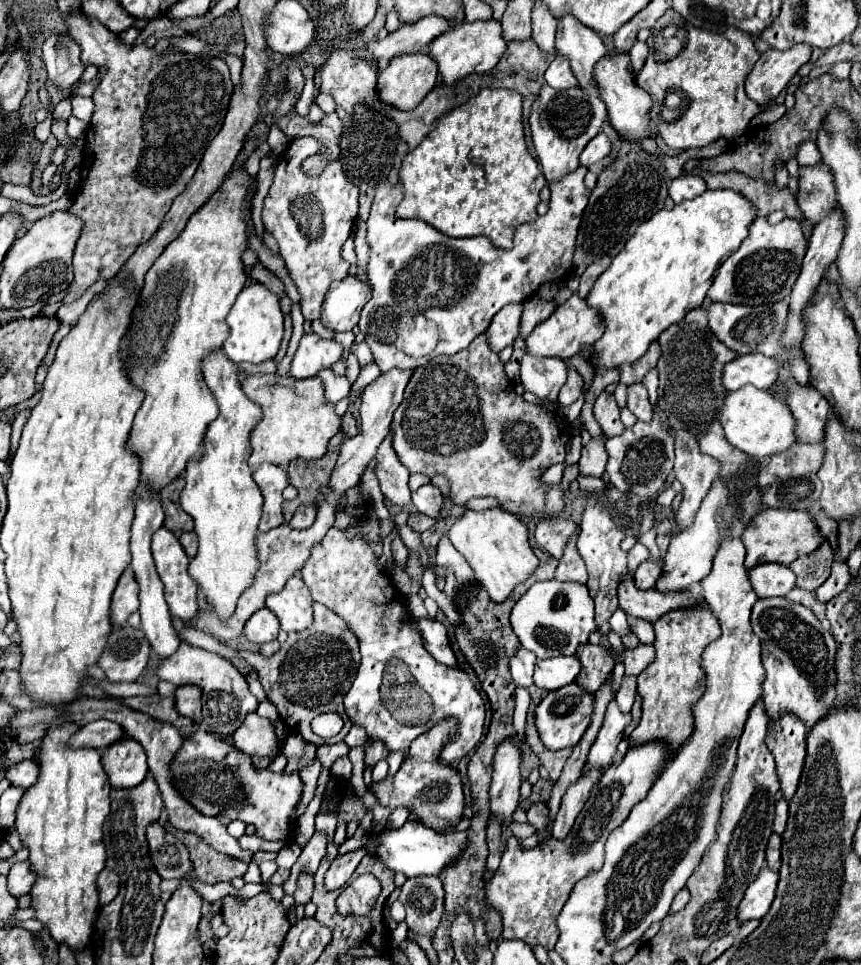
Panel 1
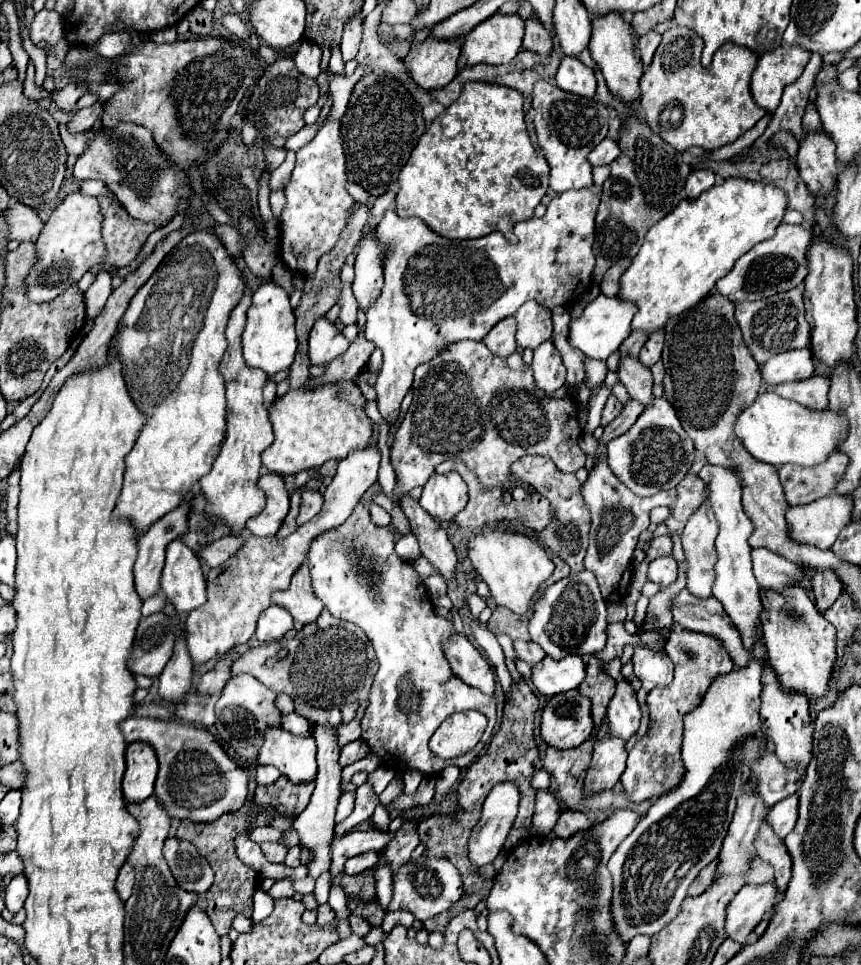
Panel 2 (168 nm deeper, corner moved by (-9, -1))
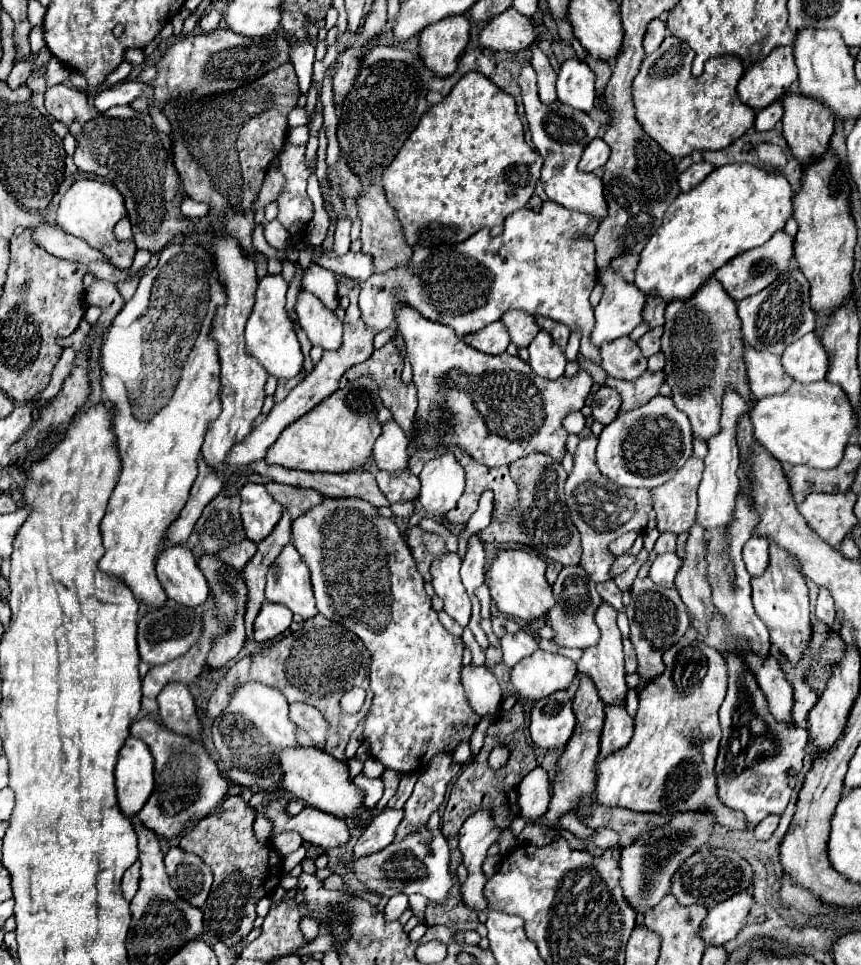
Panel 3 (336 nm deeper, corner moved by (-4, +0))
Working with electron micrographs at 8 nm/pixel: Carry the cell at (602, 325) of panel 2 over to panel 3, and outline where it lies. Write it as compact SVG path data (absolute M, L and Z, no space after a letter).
M607 266L607 270L599 270L599 276L603 282L603 296L601 296L599 306L595 308L597 322L591 332L591 342L595 346L601 346L603 342L631 334L631 330L643 322L641 314L643 314L645 300L647 300L647 294L643 294L635 284L625 282L621 274L615 274L615 270L611 270L611 266Z

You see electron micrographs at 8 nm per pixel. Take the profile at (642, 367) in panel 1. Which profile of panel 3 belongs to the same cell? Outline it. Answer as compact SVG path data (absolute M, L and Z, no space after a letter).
M663 326L651 328L651 330L637 342L645 358L649 358L649 356L653 356L653 354L657 354L657 352L661 350L661 336L663 336Z

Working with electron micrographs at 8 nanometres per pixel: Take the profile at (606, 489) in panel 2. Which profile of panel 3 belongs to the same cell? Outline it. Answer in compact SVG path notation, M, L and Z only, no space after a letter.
M589 434L579 442L573 454L573 470L565 482L565 500L567 500L571 520L581 534L581 544L583 544L581 566L583 570L587 570L593 582L605 582L611 578L609 568L615 562L615 556L607 548L609 542L629 530L635 530L641 534L645 530L647 516L653 504L651 504L651 494L647 488L623 488L611 482L609 478L605 478L603 474L599 474L595 466L597 442L599 442L599 436L595 434Z

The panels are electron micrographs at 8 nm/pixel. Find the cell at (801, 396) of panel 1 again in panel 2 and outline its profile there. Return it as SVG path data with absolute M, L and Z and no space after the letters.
M812 375L804 381L792 381L792 383L782 383L776 387L766 387L786 399L792 399L808 409L814 411L826 411L828 407L828 389L830 389L830 379L822 379L818 375Z

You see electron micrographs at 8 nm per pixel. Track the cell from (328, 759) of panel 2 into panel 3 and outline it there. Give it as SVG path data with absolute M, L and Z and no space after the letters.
M295 702L295 704L291 704L289 716L299 728L303 728L319 744L319 748L325 746L327 722L325 722L323 714L319 710L315 710L315 706L307 706L305 702Z

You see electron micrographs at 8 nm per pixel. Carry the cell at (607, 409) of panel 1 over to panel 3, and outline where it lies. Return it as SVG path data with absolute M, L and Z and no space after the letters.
M601 386L595 396L593 396L593 404L591 404L591 410L593 410L593 418L601 424L609 424L615 420L617 412L621 408L621 398L619 398L619 392L613 390L613 388L607 388L607 386Z

